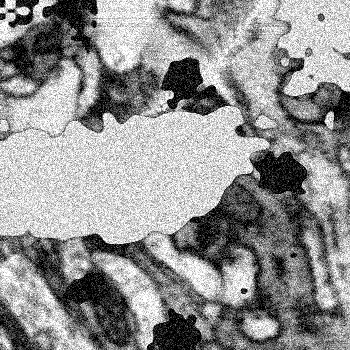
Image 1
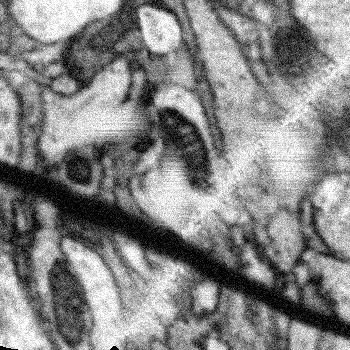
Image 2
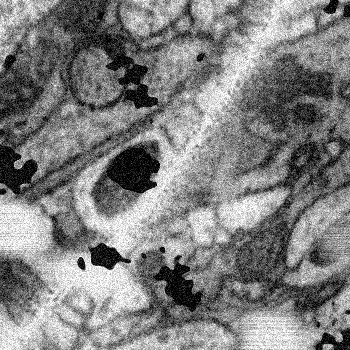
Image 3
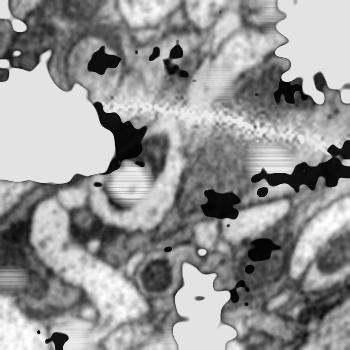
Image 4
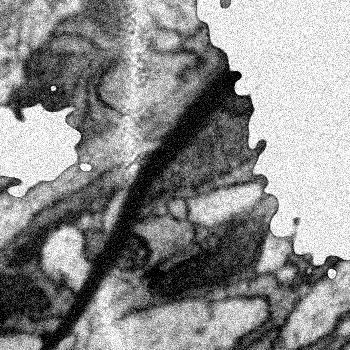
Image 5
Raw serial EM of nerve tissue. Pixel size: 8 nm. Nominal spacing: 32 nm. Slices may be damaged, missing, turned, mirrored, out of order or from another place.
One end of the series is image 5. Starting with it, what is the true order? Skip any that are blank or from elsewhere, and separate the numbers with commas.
5, 4, 3, 2, 1

